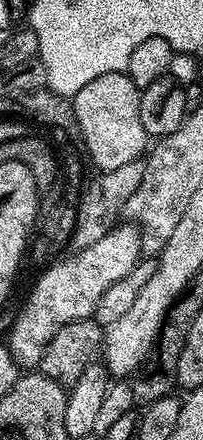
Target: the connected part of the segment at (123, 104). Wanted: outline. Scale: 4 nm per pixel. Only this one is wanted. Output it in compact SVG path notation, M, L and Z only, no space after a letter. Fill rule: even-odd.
M123 71L95 77L95 81L83 85L83 89L72 96L77 131L85 142L84 154L87 159L89 154L98 172L120 169L122 165L138 162L146 154L151 136L143 129L143 121L139 121L140 100L141 88Z

